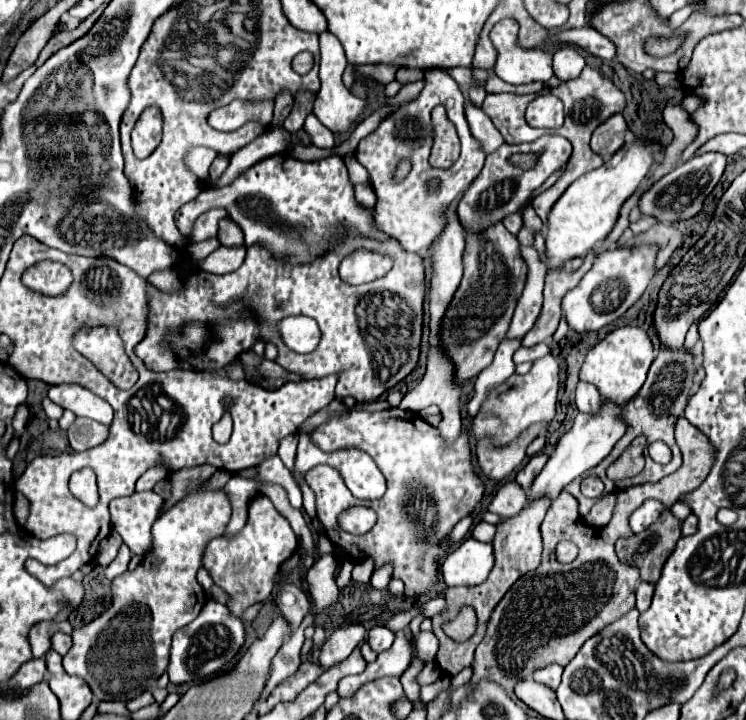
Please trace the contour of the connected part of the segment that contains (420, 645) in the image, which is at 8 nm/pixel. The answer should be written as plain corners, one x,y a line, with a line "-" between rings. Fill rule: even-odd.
422,631
416,637
416,649
418,649
418,657
424,662
433,661
438,651
438,639
432,631

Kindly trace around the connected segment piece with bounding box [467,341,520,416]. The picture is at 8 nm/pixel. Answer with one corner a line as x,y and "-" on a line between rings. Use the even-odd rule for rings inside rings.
502,341
494,355
494,361
488,365
488,369
480,371
480,375
475,380
474,391
476,393
467,404
470,416
478,413
490,387
504,383
514,373
512,355
518,347
520,347
520,343
516,343
516,341

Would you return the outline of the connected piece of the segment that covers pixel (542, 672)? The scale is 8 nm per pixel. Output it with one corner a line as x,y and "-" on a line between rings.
550,663
546,667
536,669
536,673
532,675
536,681
548,685
550,689
556,689
560,685
560,675
562,675
562,667
558,663

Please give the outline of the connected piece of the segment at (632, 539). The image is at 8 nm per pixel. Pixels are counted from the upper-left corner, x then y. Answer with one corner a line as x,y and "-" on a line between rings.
664,509
652,527
638,535
620,537
616,541
616,553
624,563
632,563
640,567
642,581
656,583
666,557
674,551
678,539
682,537
682,521
672,515
672,511

